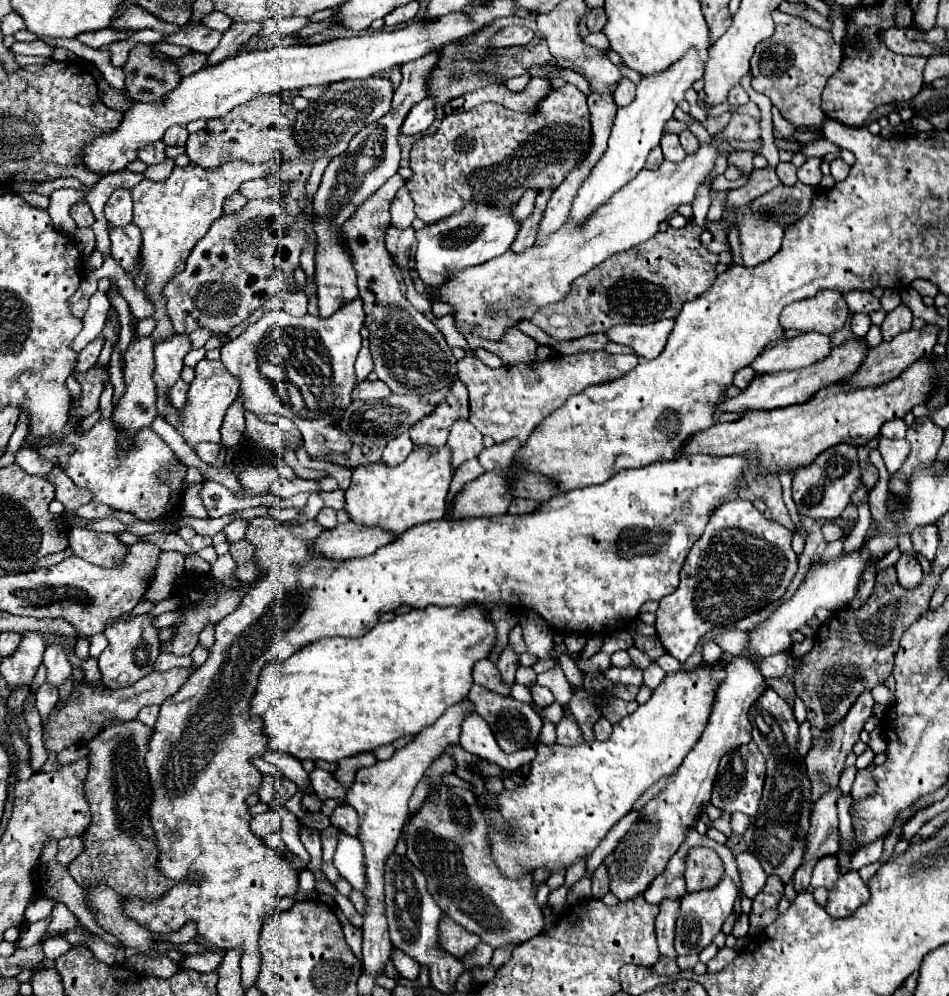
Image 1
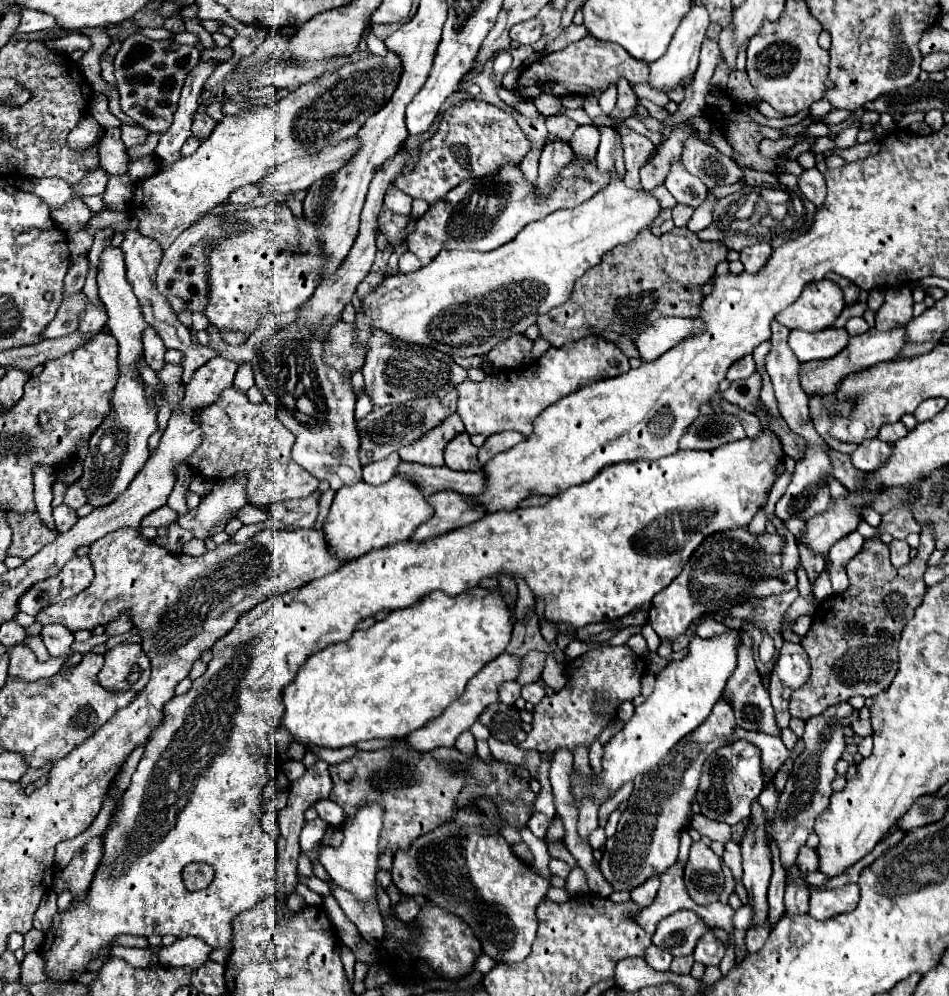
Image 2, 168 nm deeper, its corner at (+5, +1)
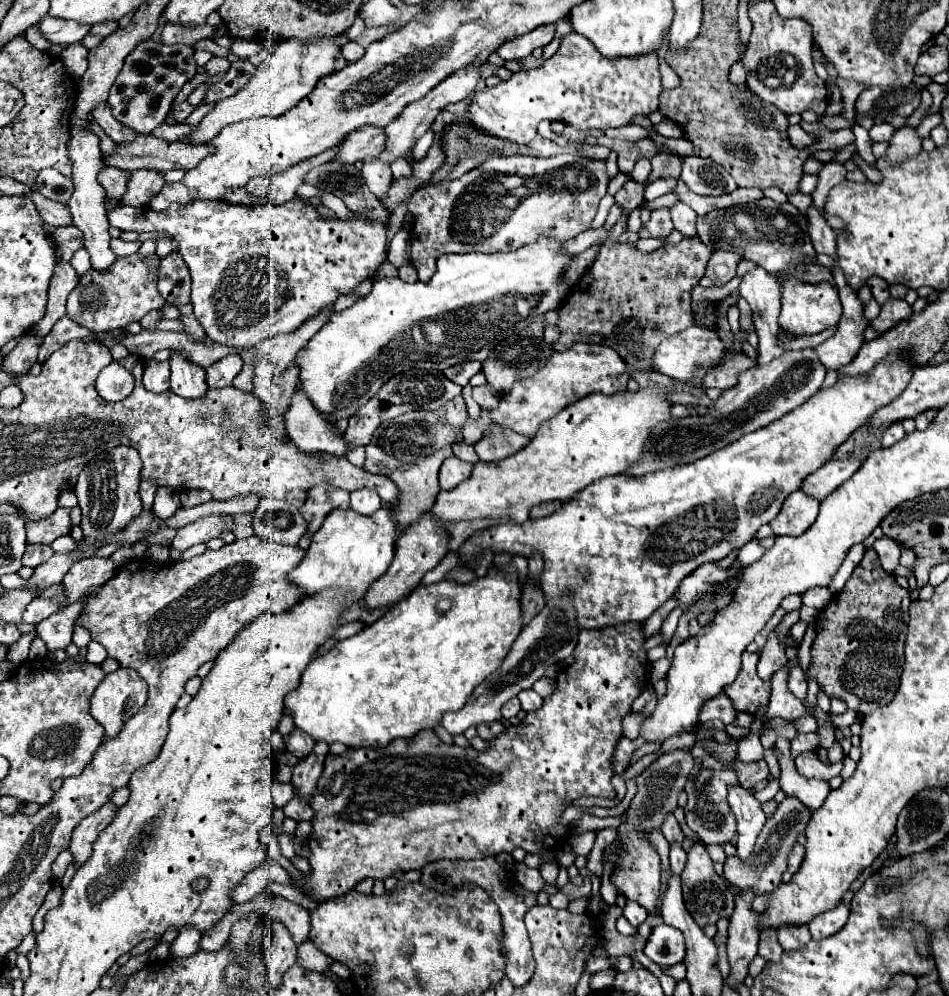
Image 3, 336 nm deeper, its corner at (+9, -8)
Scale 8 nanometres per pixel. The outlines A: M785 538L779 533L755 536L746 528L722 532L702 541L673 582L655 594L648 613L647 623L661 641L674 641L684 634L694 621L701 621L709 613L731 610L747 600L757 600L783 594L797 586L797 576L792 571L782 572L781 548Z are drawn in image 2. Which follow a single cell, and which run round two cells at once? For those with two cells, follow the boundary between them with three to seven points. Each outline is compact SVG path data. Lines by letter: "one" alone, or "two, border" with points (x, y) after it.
A: one

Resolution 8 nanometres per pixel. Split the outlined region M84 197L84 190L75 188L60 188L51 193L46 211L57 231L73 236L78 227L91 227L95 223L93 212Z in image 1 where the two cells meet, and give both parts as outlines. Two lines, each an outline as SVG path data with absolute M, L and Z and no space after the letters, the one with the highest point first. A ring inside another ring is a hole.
M60 188L51 193L48 197L50 202L46 211L49 213L53 221L53 226L55 226L57 231L60 231L64 235L73 236L75 234L77 231L77 224L72 221L70 210L75 202L84 200L84 197L84 190L75 188Z
M87 201L75 202L70 210L72 221L77 224L77 228L91 227L95 223L95 217Z

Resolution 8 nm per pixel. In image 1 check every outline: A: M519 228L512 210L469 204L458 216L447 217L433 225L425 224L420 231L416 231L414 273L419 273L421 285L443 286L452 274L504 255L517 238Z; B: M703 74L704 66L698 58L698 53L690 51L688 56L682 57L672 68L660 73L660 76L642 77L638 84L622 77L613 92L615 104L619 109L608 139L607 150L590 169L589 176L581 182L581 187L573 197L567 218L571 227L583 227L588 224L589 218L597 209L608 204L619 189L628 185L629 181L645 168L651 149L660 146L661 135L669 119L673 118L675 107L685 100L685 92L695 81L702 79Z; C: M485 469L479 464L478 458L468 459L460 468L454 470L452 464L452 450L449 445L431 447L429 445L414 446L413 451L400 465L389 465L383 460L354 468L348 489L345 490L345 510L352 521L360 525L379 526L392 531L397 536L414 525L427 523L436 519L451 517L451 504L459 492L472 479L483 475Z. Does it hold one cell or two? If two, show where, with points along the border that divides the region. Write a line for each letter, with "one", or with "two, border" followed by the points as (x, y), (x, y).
A: one
B: two, border (636, 84), (635, 95), (632, 100), (628, 104), (619, 107)
C: two, border (454, 470), (445, 497), (444, 517)

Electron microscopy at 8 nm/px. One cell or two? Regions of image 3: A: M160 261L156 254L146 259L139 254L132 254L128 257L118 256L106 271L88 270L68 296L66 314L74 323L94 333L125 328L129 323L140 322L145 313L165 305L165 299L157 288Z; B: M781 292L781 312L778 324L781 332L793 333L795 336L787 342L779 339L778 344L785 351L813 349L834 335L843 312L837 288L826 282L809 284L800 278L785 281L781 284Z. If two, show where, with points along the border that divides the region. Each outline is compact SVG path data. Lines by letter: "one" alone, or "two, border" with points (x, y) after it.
A: one
B: two, border (836, 325), (829, 326), (815, 334), (797, 334), (795, 336)

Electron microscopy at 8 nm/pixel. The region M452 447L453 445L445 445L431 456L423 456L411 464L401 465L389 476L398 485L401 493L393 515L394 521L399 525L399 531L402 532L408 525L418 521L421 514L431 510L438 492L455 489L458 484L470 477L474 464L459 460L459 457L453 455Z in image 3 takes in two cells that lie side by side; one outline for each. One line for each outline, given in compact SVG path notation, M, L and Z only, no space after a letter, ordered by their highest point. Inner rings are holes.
M445 445L435 453L432 453L431 456L423 456L411 464L401 465L399 469L395 469L389 476L398 485L401 493L400 500L397 501L393 515L394 521L399 525L399 531L402 532L408 525L418 521L421 514L431 510L431 507L433 507L436 496L441 491L439 484L440 466L443 465L447 457L452 456L452 447L453 445Z
M456 455L447 457L440 466L439 484L441 490L452 490L470 477L474 464L468 461L461 461Z

